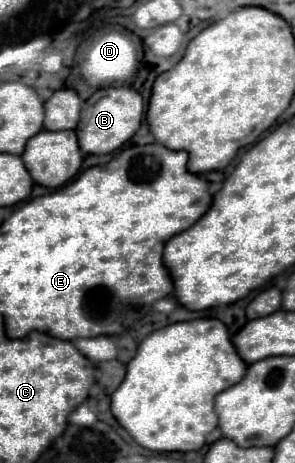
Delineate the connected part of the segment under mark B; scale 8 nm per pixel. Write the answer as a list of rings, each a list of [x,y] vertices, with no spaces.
[[[128,86],[98,90],[86,102],[88,104],[84,108],[82,120],[76,128],[78,144],[84,154],[110,154],[118,150],[122,144],[126,144],[134,136],[134,132],[140,128],[144,102],[142,102],[142,96]]]

